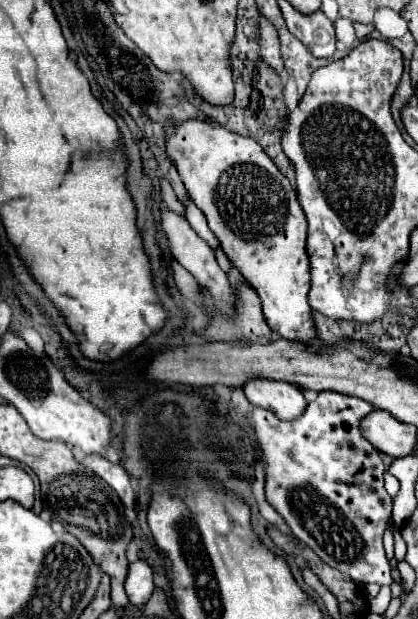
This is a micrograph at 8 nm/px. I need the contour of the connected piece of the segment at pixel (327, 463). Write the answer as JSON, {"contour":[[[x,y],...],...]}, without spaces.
{"contour":[[[319,392],[317,400],[311,402],[305,414],[295,422],[279,422],[275,414],[257,406],[251,410],[251,422],[267,462],[267,502],[283,516],[293,536],[309,546],[321,560],[325,560],[325,564],[337,568],[357,584],[375,582],[379,586],[391,586],[393,578],[383,552],[383,534],[391,518],[393,500],[383,486],[385,466],[379,450],[367,444],[359,430],[361,420],[373,410],[375,408],[369,402],[359,398],[335,392]]]}

